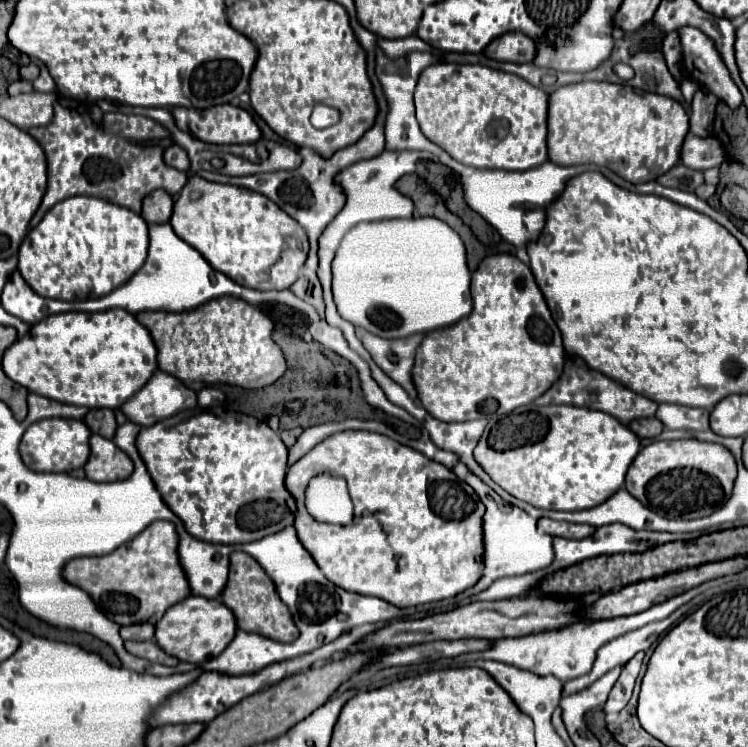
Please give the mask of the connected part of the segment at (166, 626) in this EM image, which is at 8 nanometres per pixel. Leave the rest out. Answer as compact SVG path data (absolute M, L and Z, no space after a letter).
M191 595L183 599L157 621L155 625L155 641L167 653L187 663L205 663L209 657L217 657L235 637L237 625L233 613L219 599L205 599Z

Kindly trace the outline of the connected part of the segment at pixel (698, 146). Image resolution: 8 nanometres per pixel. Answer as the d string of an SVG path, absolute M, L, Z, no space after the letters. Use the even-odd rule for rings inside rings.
M687 133L685 143L681 147L681 163L689 169L711 169L719 167L725 161L725 149L715 137L701 139L693 133Z

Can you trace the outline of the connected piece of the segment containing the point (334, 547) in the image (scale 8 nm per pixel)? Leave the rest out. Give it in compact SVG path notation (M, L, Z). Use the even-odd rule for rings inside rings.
M341 431L329 435L327 439L323 439L321 445L313 447L307 455L303 455L297 463L289 467L285 475L285 487L297 503L295 531L299 543L309 551L309 555L325 573L325 577L341 589L373 595L397 607L411 607L453 597L475 585L483 575L485 565L481 521L485 507L475 495L475 491L467 483L463 483L451 469L427 459L419 451L405 447L381 433ZM319 471L327 471L331 475L347 479L357 523L341 527L317 523L315 519L311 519L303 505L303 497L309 479Z

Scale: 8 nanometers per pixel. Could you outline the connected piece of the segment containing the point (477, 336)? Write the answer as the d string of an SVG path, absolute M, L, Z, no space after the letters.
M509 253L485 257L471 275L471 297L473 311L465 319L423 337L411 371L421 405L431 417L441 421L469 421L481 419L483 414L505 415L543 395L563 371L565 351L561 333L525 263Z

